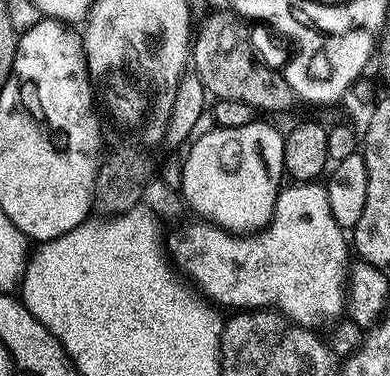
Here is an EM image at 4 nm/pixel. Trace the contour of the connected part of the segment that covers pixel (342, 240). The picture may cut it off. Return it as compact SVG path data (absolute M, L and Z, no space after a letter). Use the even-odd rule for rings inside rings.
M287 184L278 194L270 222L252 233L232 233L213 221L193 220L180 226L170 238L167 236L164 245L173 268L179 274L182 272L183 278L190 277L189 284L207 302L218 307L227 305L230 311L277 311L287 322L311 331L318 331L321 325L332 324L341 313L343 316L348 305L348 270L352 264L352 249L348 244L347 230L338 226L333 218L325 184Z

